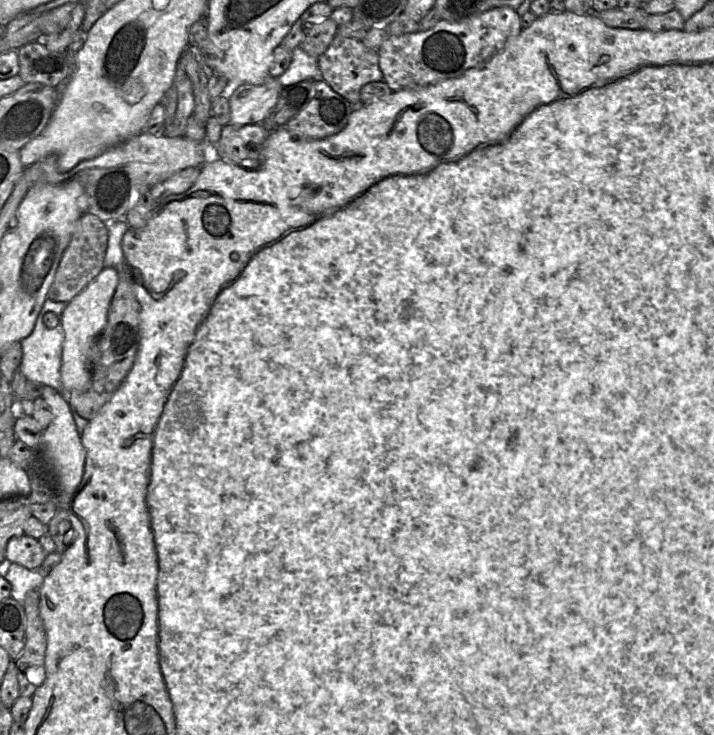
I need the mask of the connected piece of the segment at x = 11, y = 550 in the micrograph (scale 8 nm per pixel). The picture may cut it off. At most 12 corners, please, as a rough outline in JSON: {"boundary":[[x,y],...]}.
{"boundary":[[25,534],[6,546],[6,563],[39,569],[45,559],[39,541]]}

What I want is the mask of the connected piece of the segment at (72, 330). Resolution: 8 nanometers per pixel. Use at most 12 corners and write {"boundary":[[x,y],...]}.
{"boundary":[[117,270],[100,273],[64,308],[61,380],[86,391]]}

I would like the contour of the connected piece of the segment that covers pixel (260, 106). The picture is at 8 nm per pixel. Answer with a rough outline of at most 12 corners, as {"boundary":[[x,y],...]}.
{"boundary":[[282,84],[240,85],[230,97],[230,124],[262,124]]}

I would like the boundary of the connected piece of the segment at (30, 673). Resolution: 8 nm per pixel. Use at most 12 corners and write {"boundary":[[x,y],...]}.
{"boundary":[[40,589],[27,593],[25,646],[16,659],[19,693],[45,679],[47,638]]}

